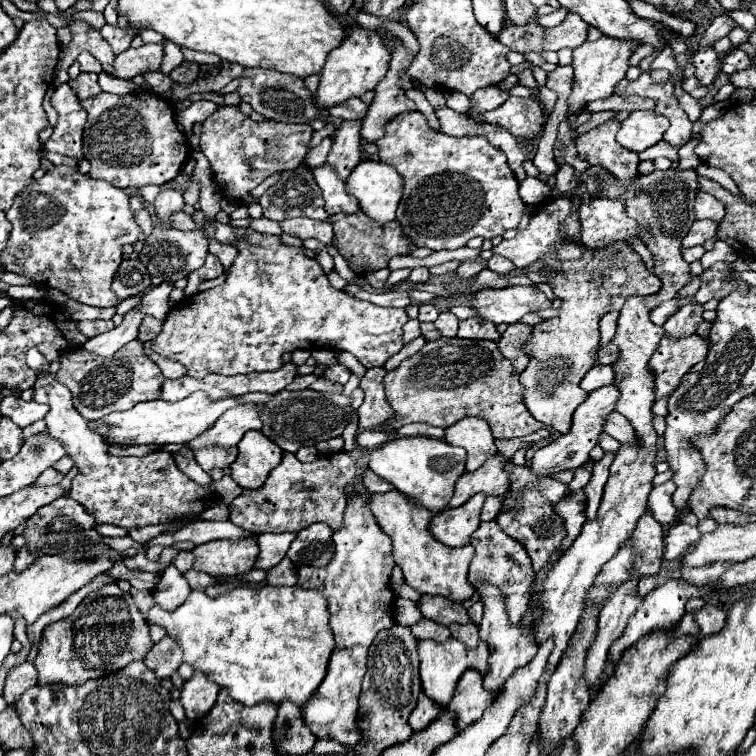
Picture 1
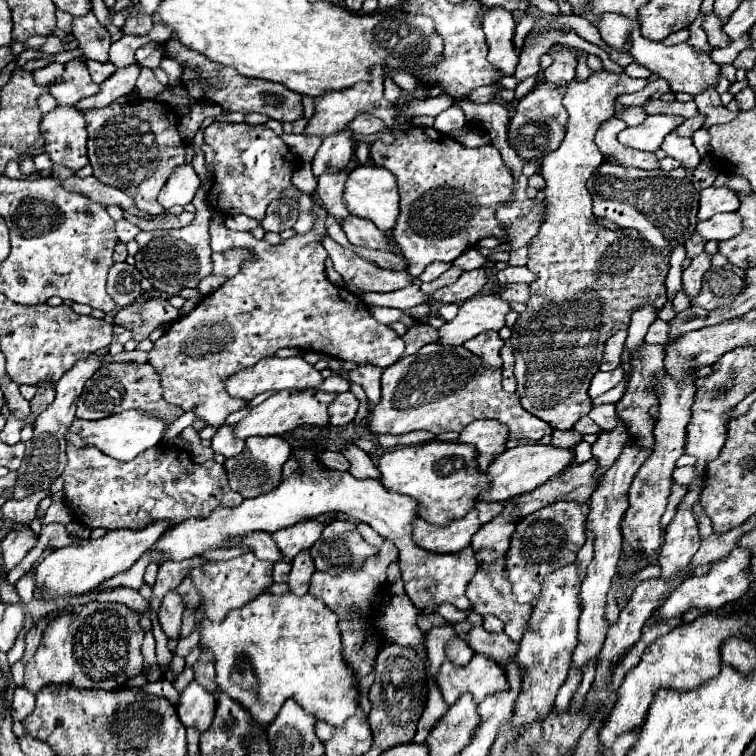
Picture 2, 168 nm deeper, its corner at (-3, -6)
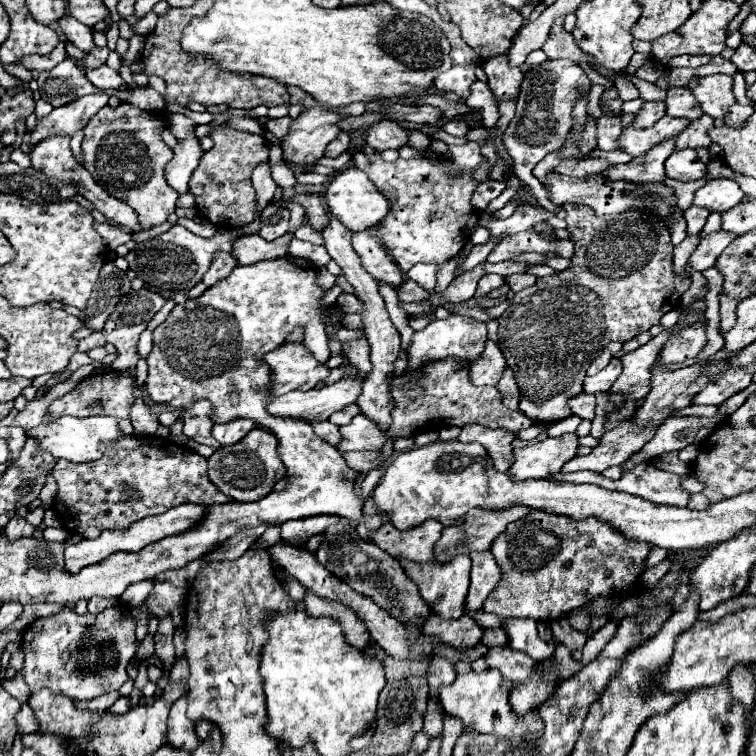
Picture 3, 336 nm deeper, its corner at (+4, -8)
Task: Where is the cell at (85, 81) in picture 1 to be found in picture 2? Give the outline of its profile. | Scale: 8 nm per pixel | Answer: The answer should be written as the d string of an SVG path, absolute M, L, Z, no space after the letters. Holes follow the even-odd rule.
M71 60L65 64L63 82L51 86L51 94L57 104L77 104L83 98L89 98L99 92L99 86L87 74L87 66L81 60Z

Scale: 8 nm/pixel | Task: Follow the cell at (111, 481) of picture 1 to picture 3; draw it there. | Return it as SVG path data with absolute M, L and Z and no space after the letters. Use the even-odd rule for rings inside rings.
M131 435L116 444L104 442L102 456L84 464L58 460L52 468L52 476L58 482L54 510L62 526L72 534L98 538L102 530L128 528L136 520L162 514L184 502L208 506L232 502L208 480L206 458L172 440Z

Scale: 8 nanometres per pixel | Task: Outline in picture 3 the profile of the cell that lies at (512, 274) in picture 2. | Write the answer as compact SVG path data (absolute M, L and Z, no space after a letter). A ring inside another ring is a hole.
M516 274L516 276L508 276L508 284L512 288L512 292L520 292L528 286L532 286L536 282L536 276L532 274Z

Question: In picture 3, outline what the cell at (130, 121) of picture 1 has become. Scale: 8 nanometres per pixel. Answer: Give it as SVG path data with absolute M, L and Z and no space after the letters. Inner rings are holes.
M120 104L116 108L104 106L84 126L82 140L82 164L92 172L94 180L118 200L124 200L140 216L140 228L164 224L168 214L176 210L176 190L168 186L164 178L164 166L172 160L172 148L168 148L160 132L164 120L152 112L140 110L132 104Z

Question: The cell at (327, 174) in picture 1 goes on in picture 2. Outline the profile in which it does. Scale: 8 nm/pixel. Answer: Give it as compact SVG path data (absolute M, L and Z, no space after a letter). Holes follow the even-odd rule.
M349 214L347 218L341 218L337 224L343 228L343 232L347 234L347 240L353 246L363 246L363 248L373 248L373 250L385 250L385 246L389 242L387 234L383 234L381 230L377 230L377 226L371 224L365 218Z

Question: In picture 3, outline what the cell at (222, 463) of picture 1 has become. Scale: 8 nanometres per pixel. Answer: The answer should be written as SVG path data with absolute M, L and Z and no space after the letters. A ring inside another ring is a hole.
M236 418L224 424L214 424L212 428L212 436L220 442L220 446L228 446L228 444L236 444L240 438L244 438L256 424L248 418Z

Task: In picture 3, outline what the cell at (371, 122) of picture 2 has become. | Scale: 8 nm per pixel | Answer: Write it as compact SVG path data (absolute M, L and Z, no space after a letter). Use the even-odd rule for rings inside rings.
M382 120L378 124L372 124L368 130L368 146L374 150L398 150L404 144L408 144L410 138L410 130L404 128L398 122L390 122L390 120Z

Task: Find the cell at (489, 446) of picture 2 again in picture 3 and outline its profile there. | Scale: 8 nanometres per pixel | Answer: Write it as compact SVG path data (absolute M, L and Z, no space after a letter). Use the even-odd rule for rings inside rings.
M466 424L458 436L460 442L478 442L482 444L490 458L494 460L494 468L500 472L506 472L512 462L514 462L514 454L512 454L512 440L516 436L508 430L492 430L488 426L482 424Z

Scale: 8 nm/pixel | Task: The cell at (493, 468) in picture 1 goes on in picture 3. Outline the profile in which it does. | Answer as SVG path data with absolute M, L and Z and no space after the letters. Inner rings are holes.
M568 432L558 438L546 438L536 444L514 450L514 464L510 468L514 480L550 478L568 460L578 454L578 434Z

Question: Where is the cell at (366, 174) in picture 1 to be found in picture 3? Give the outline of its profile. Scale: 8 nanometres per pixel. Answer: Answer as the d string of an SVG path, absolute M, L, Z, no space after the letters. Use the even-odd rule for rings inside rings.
M348 168L332 178L332 182L326 188L326 204L332 216L336 216L336 220L340 220L346 228L350 228L350 232L374 228L388 214L390 208L384 194L380 194L376 186L368 180L368 176L358 168Z

